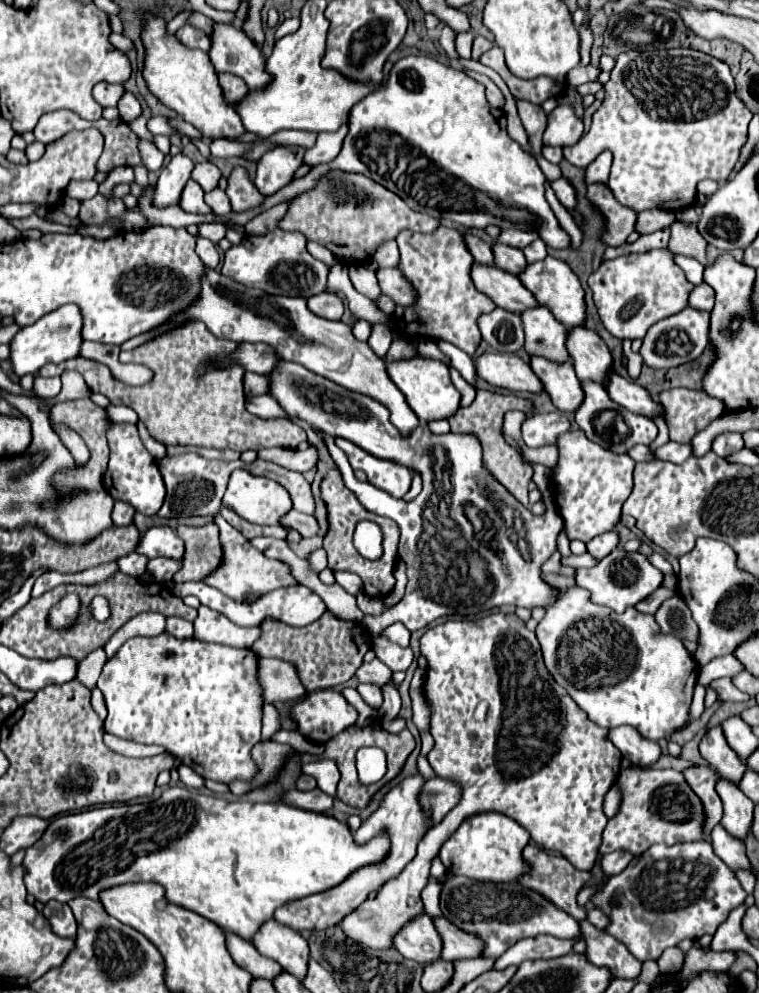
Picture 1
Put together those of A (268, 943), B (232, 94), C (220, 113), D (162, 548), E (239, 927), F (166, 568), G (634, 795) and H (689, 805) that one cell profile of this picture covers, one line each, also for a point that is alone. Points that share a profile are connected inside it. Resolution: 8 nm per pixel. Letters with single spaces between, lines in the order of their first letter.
A
B
C
D
E
F
G H

